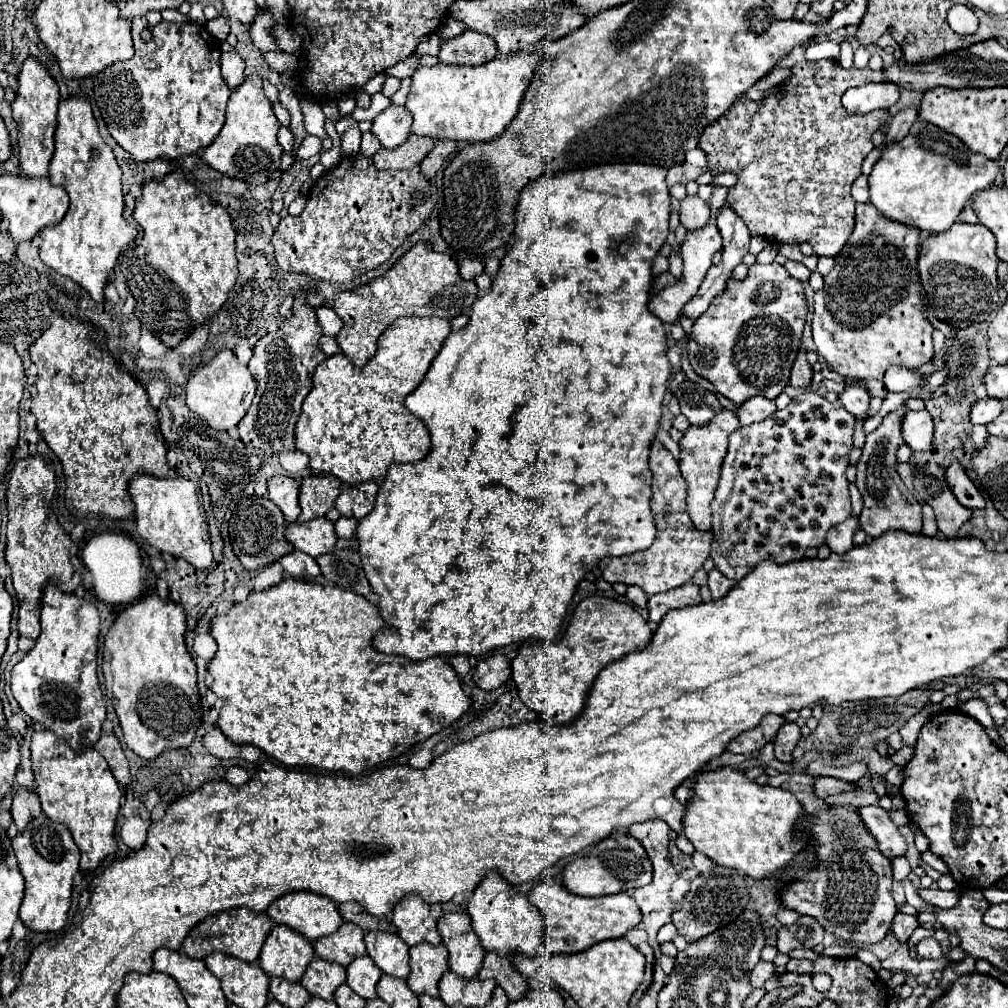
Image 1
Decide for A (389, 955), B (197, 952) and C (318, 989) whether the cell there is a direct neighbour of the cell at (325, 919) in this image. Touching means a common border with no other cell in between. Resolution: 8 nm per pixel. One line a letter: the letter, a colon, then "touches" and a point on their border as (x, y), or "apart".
A: apart
B: touches (270, 917)
C: apart

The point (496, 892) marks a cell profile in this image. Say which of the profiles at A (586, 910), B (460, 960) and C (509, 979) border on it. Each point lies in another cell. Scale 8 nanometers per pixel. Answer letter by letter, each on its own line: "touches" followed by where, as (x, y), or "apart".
A: touches (542, 920)
B: touches (474, 932)
C: touches (499, 953)

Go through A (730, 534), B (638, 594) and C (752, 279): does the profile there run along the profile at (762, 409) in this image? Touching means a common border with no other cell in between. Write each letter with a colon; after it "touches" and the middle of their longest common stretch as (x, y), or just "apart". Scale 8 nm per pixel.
A: touches (759, 420)
B: apart
C: touches (755, 396)

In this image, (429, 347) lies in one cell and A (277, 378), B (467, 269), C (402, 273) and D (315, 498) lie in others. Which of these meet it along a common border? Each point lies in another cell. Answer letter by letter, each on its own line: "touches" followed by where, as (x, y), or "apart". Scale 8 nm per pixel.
A: touches (304, 399)
B: apart
C: touches (384, 331)
D: touches (330, 474)

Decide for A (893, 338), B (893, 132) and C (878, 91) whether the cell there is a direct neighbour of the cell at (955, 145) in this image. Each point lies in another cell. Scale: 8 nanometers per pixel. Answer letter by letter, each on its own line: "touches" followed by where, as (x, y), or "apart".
A: touches (892, 218)
B: touches (904, 137)
C: apart

